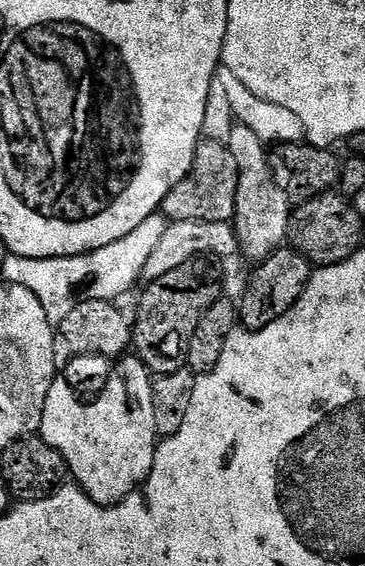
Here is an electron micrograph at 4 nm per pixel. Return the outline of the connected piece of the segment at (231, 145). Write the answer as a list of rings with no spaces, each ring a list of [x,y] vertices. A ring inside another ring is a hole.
[[[238,124],[238,134],[228,134],[228,151],[230,159],[238,170],[238,187],[236,188],[236,202],[234,204],[234,227],[241,243],[241,257],[246,257],[250,264],[259,264],[265,261],[273,252],[287,241],[290,233],[290,215],[292,213],[292,202],[285,198],[283,191],[274,183],[274,174],[270,170],[268,161],[268,150],[261,138],[250,138],[246,134],[249,127]]]

